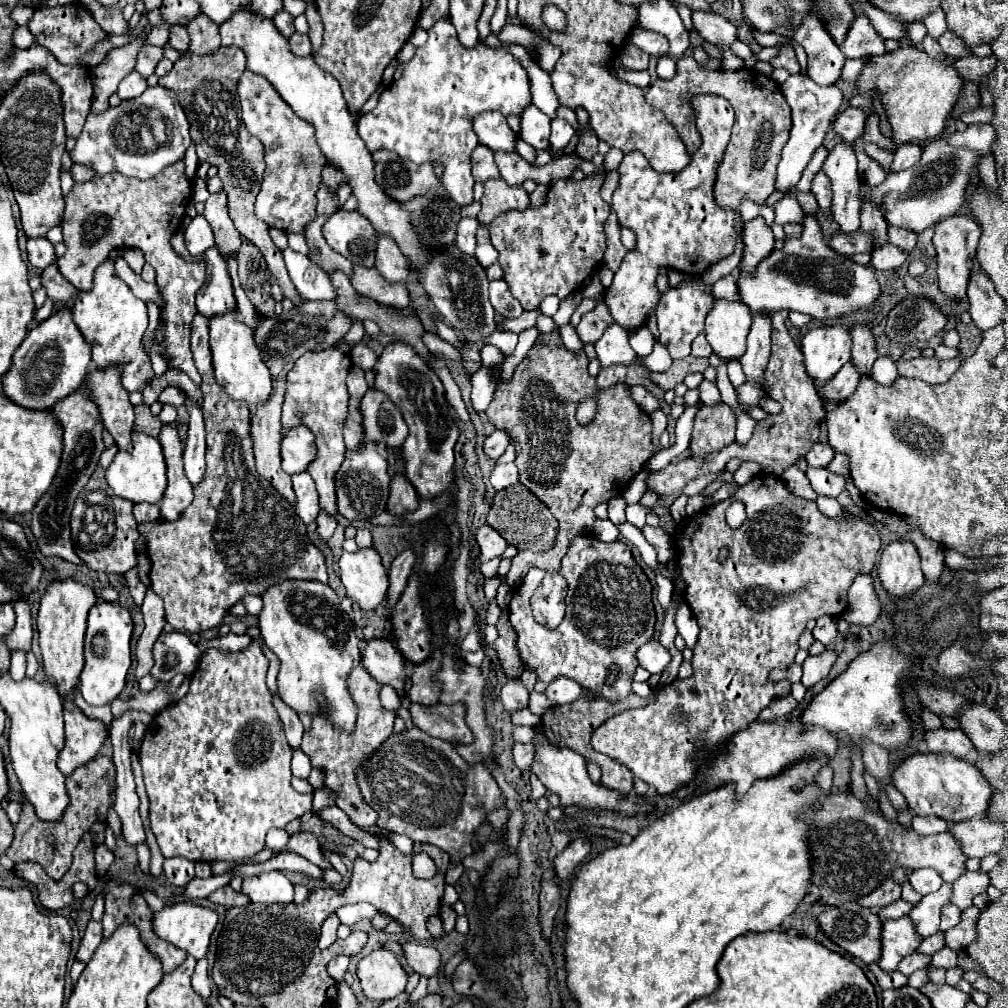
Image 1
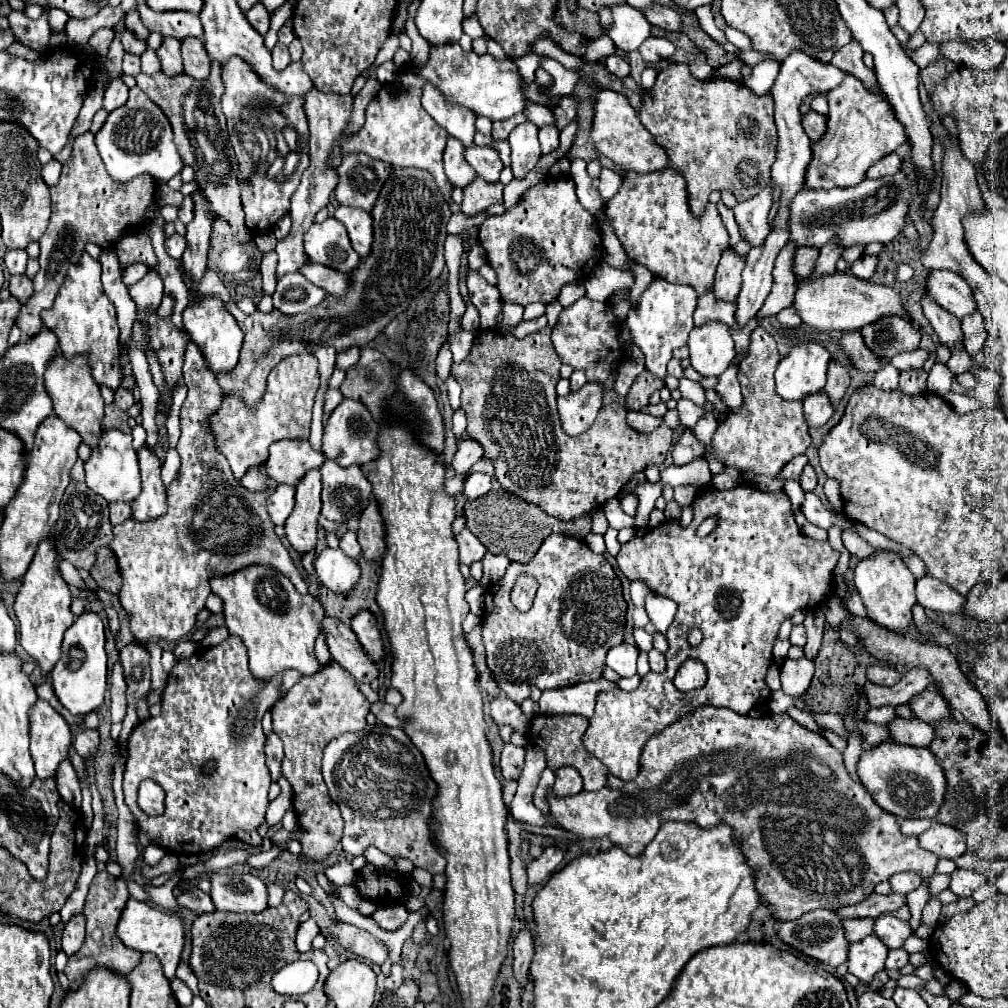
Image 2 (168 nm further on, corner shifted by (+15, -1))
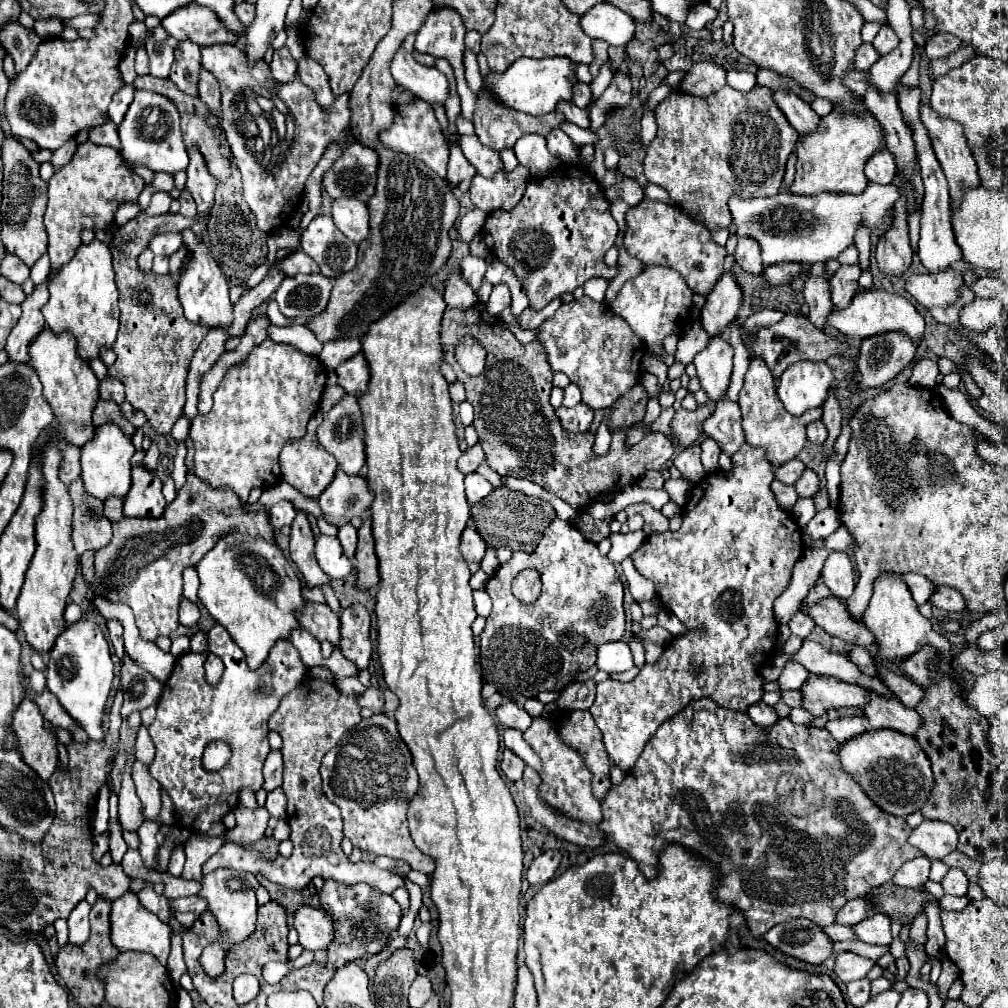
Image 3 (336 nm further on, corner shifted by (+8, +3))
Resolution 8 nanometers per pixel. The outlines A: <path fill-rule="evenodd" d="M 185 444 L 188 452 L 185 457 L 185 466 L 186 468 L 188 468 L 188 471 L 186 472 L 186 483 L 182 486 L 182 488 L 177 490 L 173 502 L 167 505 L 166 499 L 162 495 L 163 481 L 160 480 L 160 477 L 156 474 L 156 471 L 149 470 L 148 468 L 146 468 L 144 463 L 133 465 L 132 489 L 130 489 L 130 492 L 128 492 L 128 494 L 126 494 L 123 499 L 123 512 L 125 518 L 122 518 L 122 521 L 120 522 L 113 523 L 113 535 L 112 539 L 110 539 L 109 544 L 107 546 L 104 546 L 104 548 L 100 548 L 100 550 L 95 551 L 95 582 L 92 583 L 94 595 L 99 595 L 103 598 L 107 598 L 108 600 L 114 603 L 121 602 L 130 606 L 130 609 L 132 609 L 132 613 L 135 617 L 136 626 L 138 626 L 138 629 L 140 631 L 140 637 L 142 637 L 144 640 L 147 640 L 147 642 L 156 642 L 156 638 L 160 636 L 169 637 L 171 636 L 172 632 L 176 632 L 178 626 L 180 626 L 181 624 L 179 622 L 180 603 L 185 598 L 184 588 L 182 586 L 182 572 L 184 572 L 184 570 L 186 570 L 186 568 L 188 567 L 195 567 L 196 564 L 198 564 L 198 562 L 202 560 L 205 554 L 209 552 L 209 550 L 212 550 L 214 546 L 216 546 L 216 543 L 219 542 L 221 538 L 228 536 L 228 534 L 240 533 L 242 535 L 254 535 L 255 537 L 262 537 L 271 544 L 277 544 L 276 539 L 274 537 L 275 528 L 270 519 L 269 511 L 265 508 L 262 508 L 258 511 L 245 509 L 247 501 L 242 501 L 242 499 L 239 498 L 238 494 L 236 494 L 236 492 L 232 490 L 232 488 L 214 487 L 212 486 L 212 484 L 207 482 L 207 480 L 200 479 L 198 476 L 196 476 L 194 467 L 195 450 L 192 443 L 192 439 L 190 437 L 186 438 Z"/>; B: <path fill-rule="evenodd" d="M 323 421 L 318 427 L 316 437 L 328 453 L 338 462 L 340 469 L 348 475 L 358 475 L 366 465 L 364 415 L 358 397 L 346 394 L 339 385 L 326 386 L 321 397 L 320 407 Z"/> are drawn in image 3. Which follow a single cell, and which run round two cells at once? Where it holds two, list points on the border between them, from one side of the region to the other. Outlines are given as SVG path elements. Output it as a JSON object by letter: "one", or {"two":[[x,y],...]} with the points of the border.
{"A":{"two":[[167,505],[159,517],[125,517]]},"B":{"two":[[345,393],[335,405],[323,415]]}}

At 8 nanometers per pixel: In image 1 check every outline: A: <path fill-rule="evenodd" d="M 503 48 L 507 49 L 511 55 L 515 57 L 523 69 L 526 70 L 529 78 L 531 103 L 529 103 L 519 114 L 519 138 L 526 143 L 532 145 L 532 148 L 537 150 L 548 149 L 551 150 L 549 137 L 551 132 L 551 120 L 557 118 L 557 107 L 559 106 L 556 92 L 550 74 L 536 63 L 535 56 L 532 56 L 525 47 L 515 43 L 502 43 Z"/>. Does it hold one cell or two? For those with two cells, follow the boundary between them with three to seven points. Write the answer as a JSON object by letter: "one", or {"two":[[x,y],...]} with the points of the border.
{"A":{"two":[[531,103],[535,104],[550,120]]}}

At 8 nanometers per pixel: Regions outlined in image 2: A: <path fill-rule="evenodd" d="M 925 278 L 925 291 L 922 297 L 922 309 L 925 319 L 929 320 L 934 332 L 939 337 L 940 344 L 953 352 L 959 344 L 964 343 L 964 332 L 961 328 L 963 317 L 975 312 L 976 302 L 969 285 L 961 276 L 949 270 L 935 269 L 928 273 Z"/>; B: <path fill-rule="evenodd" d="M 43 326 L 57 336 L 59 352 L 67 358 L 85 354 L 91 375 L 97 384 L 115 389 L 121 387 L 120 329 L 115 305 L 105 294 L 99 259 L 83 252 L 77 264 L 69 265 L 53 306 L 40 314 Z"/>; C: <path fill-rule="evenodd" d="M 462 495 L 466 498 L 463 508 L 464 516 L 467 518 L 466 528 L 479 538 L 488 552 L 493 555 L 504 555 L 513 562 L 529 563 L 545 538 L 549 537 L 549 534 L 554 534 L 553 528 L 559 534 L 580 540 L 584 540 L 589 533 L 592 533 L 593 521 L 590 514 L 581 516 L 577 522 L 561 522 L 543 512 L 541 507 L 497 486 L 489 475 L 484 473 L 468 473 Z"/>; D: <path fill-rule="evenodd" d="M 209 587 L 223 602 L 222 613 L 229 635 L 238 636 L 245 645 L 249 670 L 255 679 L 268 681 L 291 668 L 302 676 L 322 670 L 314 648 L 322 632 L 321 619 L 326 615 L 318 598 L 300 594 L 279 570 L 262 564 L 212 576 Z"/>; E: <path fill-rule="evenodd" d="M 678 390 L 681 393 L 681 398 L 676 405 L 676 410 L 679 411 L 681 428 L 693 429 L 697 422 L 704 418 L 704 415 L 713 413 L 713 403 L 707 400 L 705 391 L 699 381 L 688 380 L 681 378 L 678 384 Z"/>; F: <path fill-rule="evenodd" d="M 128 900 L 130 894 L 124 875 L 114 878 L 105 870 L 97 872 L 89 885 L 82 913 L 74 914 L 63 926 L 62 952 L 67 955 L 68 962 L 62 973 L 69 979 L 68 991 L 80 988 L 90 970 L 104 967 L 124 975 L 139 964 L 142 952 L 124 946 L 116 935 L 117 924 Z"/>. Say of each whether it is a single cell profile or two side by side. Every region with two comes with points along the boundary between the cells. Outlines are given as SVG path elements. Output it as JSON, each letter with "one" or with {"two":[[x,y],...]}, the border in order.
{"A":{"two":[[926,292],[938,305],[960,318]]},"B":"one","C":{"two":[[495,485],[483,495],[466,501]]},"D":"one","E":{"two":[[682,398],[686,398],[696,405],[702,405],[707,400]]},"F":{"two":[[82,913],[85,918],[85,937],[79,949],[68,957]]}}

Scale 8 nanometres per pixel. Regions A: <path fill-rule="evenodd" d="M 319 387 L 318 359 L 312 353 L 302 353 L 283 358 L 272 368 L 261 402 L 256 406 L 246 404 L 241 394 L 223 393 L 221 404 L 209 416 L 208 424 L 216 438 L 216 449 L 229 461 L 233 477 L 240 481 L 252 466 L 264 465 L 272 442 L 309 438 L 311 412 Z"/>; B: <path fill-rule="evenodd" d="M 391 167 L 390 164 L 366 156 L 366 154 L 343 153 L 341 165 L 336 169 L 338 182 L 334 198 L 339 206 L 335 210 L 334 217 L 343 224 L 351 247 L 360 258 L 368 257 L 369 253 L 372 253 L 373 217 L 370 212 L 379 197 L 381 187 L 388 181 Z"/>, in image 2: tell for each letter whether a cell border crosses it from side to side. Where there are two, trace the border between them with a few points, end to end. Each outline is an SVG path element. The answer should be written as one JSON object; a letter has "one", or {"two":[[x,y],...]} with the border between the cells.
{"A":"one","B":{"two":[[339,205],[353,205],[369,213]]}}

